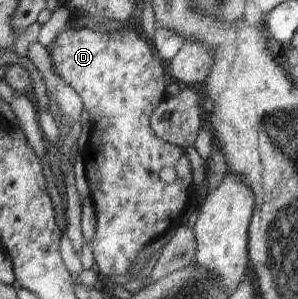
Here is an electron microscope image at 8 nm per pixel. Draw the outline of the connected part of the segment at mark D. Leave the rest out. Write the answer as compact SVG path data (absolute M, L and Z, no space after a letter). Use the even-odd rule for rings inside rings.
M72 26L65 29L54 41L54 46L50 48L51 62L53 63L53 73L59 75L70 87L73 87L82 97L84 101L84 107L86 111L90 113L90 119L94 121L94 131L92 131L92 137L88 141L88 147L92 147L96 151L96 155L102 155L98 159L106 159L106 161L86 161L86 177L87 182L90 183L90 196L93 204L96 207L96 215L98 215L98 227L92 241L93 255L96 265L98 265L98 274L102 281L107 281L109 277L124 276L128 273L130 266L134 265L138 253L142 251L142 248L150 243L154 243L162 234L165 234L168 230L173 227L181 225L180 220L187 208L187 205L192 202L191 197L194 192L193 180L192 180L192 168L190 167L190 160L186 155L186 150L182 146L174 145L173 143L166 143L161 139L158 139L154 135L154 131L151 130L149 122L150 113L158 107L159 103L162 103L168 97L166 92L166 81L164 81L164 74L166 73L166 62L162 61L156 53L156 49L153 47L152 42L145 37L141 31L130 31L126 27L126 31L118 33L102 33L98 29L88 29L87 27L75 27ZM162 167L174 167L176 173L178 173L178 179L176 183L168 185L164 181L160 181L158 173Z

